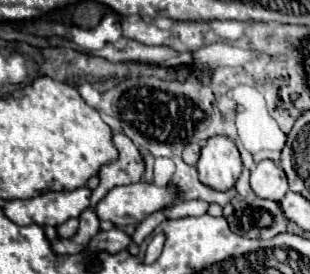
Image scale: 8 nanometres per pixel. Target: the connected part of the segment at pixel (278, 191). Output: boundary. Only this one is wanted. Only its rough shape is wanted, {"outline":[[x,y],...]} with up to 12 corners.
{"outline":[[256,164],[250,186],[256,196],[280,202],[288,192],[282,166]]}

